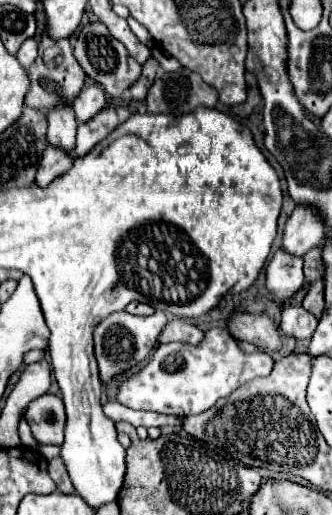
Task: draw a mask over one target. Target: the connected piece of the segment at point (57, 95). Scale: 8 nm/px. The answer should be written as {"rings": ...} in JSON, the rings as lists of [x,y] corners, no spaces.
{"rings":[[[44,28],[40,44],[38,44],[38,58],[28,68],[28,78],[30,78],[30,90],[26,94],[26,104],[46,112],[48,108],[52,108],[56,104],[72,104],[72,100],[80,92],[80,86],[84,86],[86,74],[72,54],[70,40],[68,38],[54,40],[54,38],[50,38],[48,28]]]}

